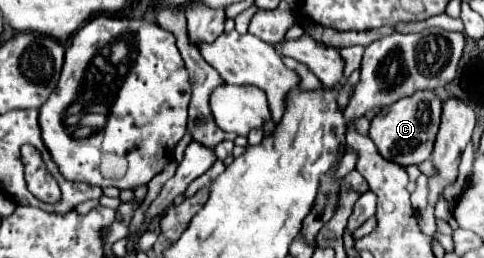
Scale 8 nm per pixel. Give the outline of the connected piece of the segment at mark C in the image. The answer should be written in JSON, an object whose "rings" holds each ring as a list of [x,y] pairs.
{"rings":[[[434,91],[414,93],[414,97],[404,97],[402,101],[396,101],[394,105],[382,109],[372,119],[370,139],[378,145],[378,151],[382,151],[382,157],[388,157],[390,161],[402,167],[420,165],[432,153],[438,125],[440,125],[440,111],[442,111],[442,101]]]}

